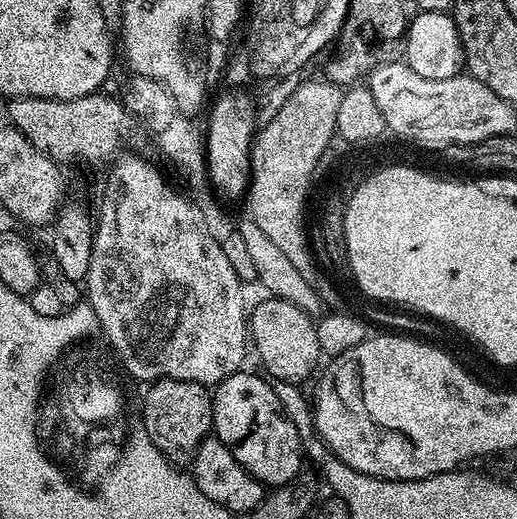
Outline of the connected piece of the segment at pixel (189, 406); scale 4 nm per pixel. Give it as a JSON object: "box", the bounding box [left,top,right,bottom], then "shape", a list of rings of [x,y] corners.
{"box":[140,379,213,467],"shape":[[[167,379],[148,386],[141,405],[140,420],[151,443],[168,461],[178,467],[190,464],[199,443],[213,433],[213,399],[210,390],[199,383]]]}

